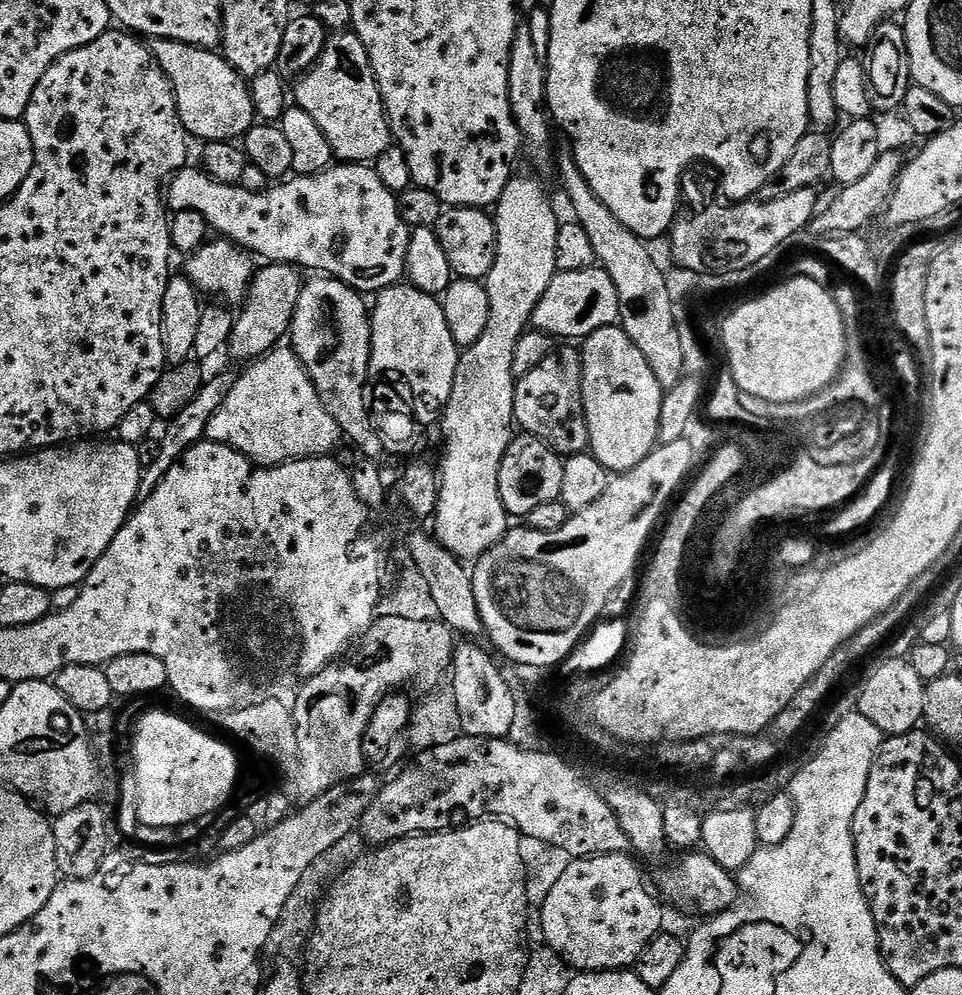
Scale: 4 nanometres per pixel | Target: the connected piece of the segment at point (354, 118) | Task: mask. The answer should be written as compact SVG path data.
M345 30L329 35L320 60L317 61L315 67L299 77L296 85L298 86L296 92L294 88L295 103L302 110L306 110L306 114L310 114L314 122L318 122L322 134L326 134L330 142L337 161L349 164L375 162L387 148L393 147L394 137L392 127L388 124L388 112L384 109L384 99L380 93L366 46L362 46L355 32Z

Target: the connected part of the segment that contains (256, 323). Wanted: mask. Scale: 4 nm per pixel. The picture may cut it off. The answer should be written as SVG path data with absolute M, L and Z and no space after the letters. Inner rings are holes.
M267 263L253 273L252 284L248 290L248 297L241 307L241 314L233 321L231 338L228 348L236 360L255 362L267 352L272 351L291 331L291 324L297 308L298 298L304 285L299 269L295 265Z

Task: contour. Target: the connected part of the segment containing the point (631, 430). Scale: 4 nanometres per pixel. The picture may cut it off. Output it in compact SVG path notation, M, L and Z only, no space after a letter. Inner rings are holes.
M620 326L600 328L590 334L582 344L584 358L584 377L582 378L582 394L584 395L584 413L588 427L588 448L592 456L606 466L609 473L619 474L631 472L650 453L655 451L659 441L659 415L665 389L660 387L650 362L642 354L642 350L634 344Z

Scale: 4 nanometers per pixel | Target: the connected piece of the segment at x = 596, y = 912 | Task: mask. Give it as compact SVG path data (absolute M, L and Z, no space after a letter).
M613 854L573 859L562 878L554 883L554 888L542 905L546 944L581 973L631 969L640 959L642 950L646 950L649 942L660 935L665 927L664 912L660 909L661 901L656 901L648 893L644 876L630 857L632 856L628 854Z

